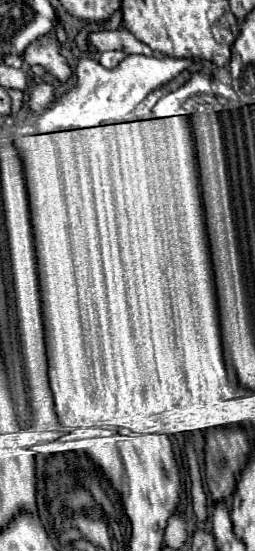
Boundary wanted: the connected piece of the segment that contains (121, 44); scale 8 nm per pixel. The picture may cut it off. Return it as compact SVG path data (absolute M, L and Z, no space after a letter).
M112 30L112 32L96 32L96 34L90 34L90 42L100 50L120 50L120 52L126 52L126 54L134 54L142 48L142 44L138 40L134 40L128 30Z

